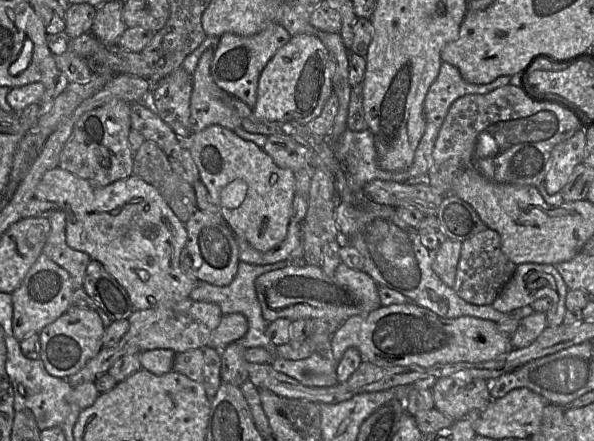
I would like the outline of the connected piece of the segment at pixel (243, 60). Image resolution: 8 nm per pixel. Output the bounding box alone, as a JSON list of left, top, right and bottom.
[211,22,291,108]

